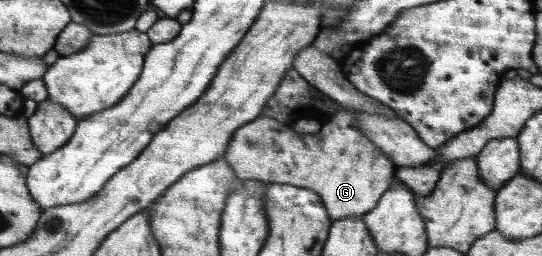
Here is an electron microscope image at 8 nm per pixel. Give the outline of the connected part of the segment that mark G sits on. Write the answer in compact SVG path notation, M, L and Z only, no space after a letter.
M342 109L324 121L318 132L308 135L302 133L300 137L294 139L292 139L292 127L276 121L275 118L258 116L235 132L224 158L240 179L290 184L314 190L321 197L328 218L333 222L346 216L362 216L375 208L383 193L390 187L390 183L394 181L392 177L397 169L388 154L385 154L380 146L377 146L359 128L356 113Z

